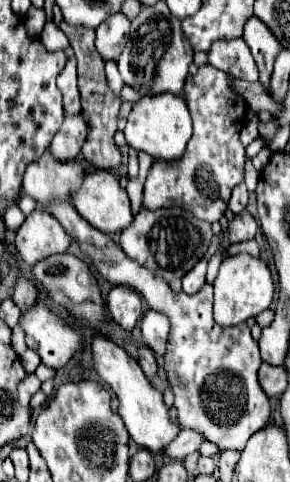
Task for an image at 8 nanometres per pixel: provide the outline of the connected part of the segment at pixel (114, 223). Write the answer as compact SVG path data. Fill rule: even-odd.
M94 170L84 178L84 184L74 194L74 208L80 212L82 218L86 218L94 228L98 228L104 234L114 234L124 228L128 228L134 222L132 204L128 198L128 190L120 184L120 180L108 172L108 170Z

